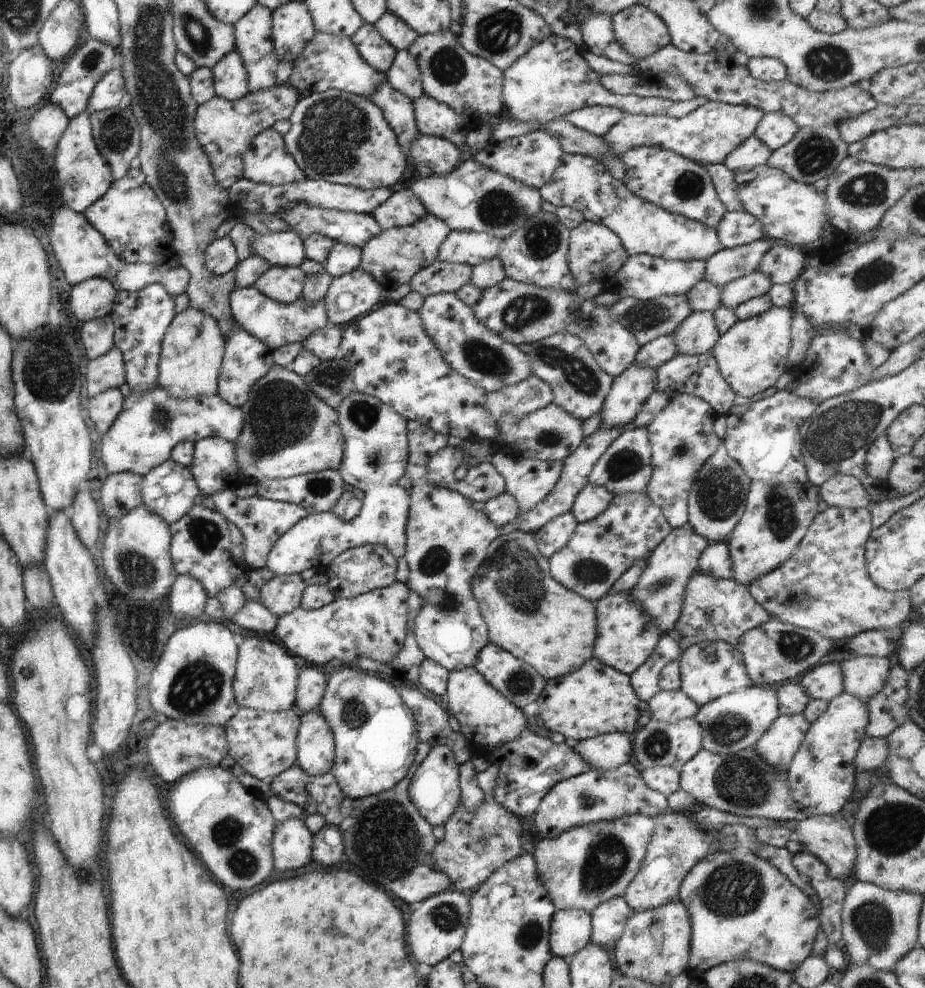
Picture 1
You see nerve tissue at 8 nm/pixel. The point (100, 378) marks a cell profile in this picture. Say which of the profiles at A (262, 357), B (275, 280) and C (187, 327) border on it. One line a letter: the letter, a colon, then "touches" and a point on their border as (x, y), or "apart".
A: apart
B: apart
C: apart

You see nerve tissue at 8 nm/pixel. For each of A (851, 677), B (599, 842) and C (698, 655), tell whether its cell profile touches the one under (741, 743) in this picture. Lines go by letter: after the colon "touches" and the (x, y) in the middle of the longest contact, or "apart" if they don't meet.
A: apart
B: apart
C: touches (725, 694)

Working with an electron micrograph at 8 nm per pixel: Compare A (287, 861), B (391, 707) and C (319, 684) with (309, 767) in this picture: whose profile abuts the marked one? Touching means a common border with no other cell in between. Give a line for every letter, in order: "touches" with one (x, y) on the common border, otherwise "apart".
A: apart
B: touches (331, 736)
C: touches (306, 711)

